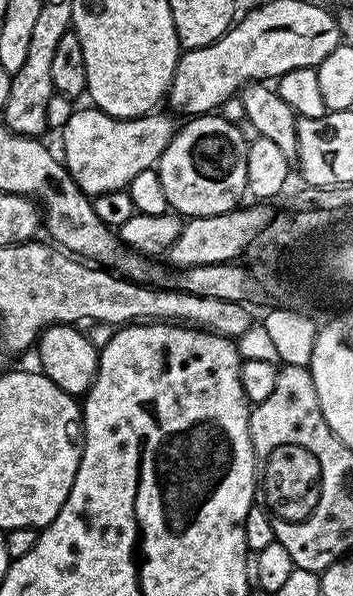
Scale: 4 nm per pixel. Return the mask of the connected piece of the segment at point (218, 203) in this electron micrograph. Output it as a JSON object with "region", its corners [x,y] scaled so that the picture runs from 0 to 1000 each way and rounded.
{"region":[[[620,190],[569,191],[530,200],[521,213],[487,227],[470,255],[459,255],[448,273],[448,290],[459,302],[459,322],[470,322],[479,347],[496,357],[535,366],[618,362],[671,351],[680,331],[694,331],[703,304],[697,302],[697,262],[705,233],[691,232],[683,213],[663,205],[626,198]]]}

